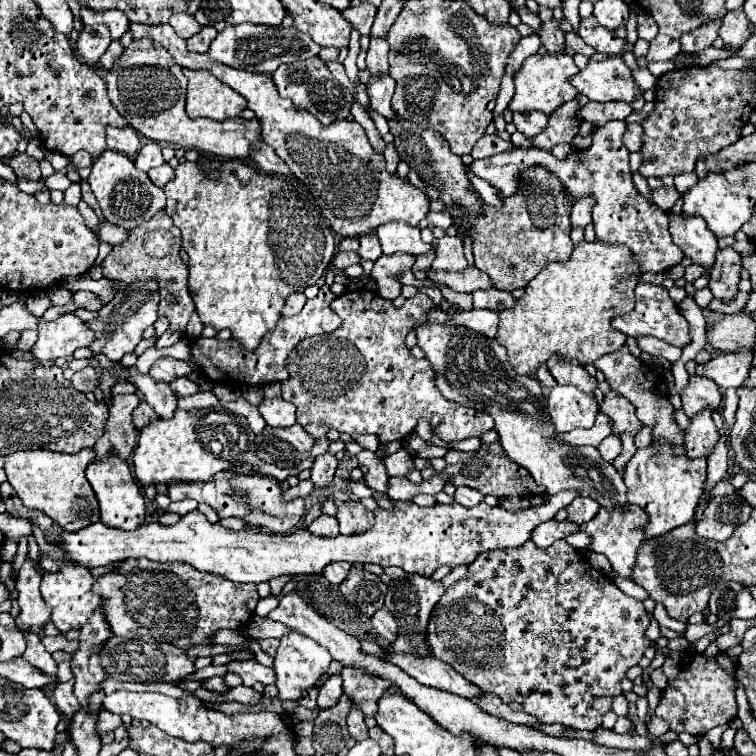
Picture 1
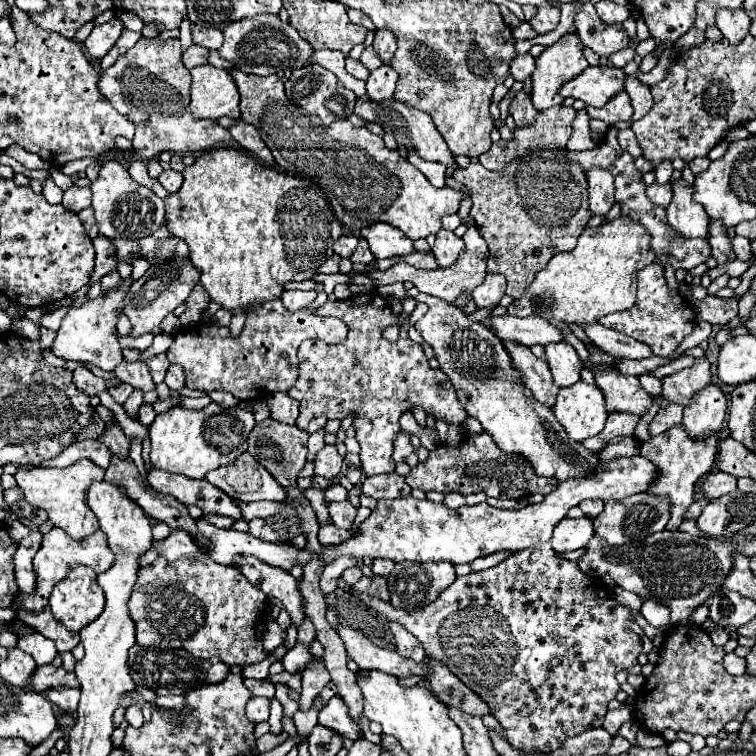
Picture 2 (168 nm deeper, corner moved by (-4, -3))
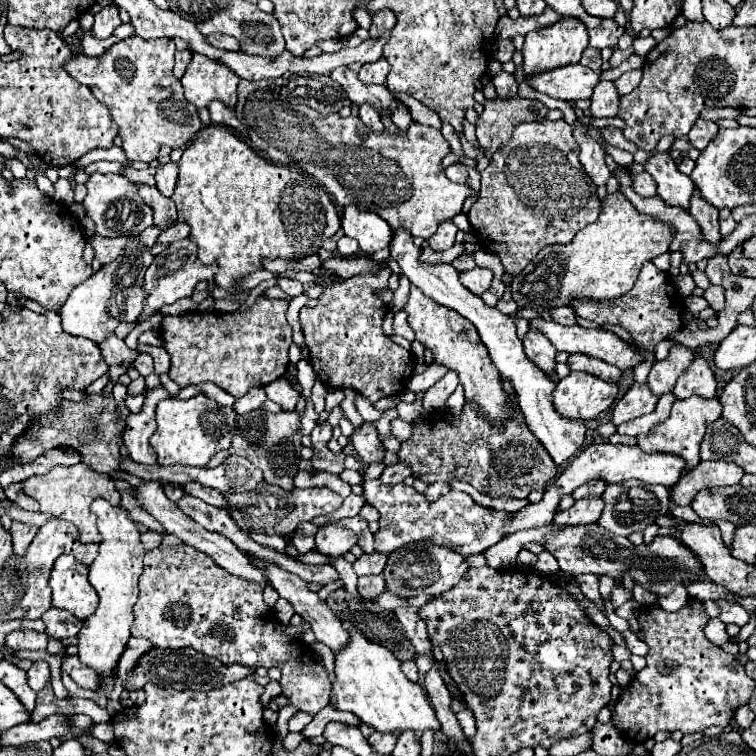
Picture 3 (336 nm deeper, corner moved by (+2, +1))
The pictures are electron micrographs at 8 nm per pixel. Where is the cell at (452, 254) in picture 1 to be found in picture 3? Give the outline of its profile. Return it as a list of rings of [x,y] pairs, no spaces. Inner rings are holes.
[[[447,219],[443,223],[439,223],[437,231],[429,237],[429,247],[435,251],[445,251],[455,243],[455,235],[457,235],[457,227],[455,223],[451,223],[453,219]]]

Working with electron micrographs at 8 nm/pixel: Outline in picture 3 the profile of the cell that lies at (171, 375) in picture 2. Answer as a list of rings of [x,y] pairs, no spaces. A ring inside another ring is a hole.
[[[137,343],[137,353],[147,353],[147,355],[153,357],[155,373],[157,375],[169,371],[169,355],[167,355],[167,351],[163,347],[153,347],[153,345],[141,345],[141,343]]]

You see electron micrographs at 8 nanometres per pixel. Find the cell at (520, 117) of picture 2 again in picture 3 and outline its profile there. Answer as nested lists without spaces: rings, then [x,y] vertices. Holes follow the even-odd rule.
[[[507,71],[495,73],[491,81],[493,81],[493,85],[495,85],[499,97],[511,97],[511,95],[517,95],[517,83],[515,83],[515,77],[509,75]]]

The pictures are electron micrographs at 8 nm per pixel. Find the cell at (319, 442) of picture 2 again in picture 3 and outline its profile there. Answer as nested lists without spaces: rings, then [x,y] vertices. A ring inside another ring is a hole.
[[[317,380],[312,388],[311,399],[314,403],[315,411],[320,414],[325,408],[325,398],[328,393],[328,387],[323,382]]]

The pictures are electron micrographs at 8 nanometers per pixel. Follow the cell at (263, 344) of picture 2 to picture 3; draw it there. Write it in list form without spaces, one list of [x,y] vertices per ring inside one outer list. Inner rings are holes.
[[[259,297],[251,307],[241,309],[237,313],[217,313],[217,311],[193,311],[187,315],[171,317],[165,315],[161,323],[163,331],[163,347],[171,355],[171,369],[169,377],[179,385],[179,387],[189,387],[189,385],[199,385],[203,381],[211,381],[225,389],[233,397],[243,397],[249,389],[253,387],[265,387],[271,381],[279,379],[289,365],[289,345],[291,345],[291,327],[285,319],[289,303],[283,299],[269,299],[269,297]]]

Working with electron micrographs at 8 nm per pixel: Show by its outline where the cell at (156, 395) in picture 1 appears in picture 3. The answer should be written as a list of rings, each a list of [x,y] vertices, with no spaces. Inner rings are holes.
[[[111,333],[103,343],[99,343],[99,349],[101,349],[101,355],[105,357],[107,365],[121,365],[121,363],[125,363],[125,361],[133,363],[135,357],[139,355],[137,351],[129,349],[129,347],[125,345],[125,341],[117,339],[115,333]]]

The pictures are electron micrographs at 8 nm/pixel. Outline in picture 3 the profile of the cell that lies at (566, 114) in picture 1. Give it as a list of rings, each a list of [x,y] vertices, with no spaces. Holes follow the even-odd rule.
[[[495,97],[485,99],[483,111],[475,123],[475,135],[483,149],[495,153],[519,123],[543,121],[547,107],[539,101],[529,101],[521,97]]]

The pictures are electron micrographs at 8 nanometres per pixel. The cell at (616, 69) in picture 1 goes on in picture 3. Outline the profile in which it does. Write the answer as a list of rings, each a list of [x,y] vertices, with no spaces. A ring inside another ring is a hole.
[[[577,63],[555,67],[543,73],[531,73],[531,77],[525,77],[525,81],[535,91],[545,93],[553,99],[579,101],[591,97],[593,87],[599,83],[599,71],[595,73],[589,67]]]

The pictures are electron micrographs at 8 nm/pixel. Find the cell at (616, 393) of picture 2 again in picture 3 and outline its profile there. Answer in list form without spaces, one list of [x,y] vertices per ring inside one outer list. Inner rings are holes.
[[[573,353],[567,359],[567,365],[571,371],[587,371],[587,373],[595,373],[597,377],[605,377],[607,381],[619,381],[621,379],[621,371],[613,369],[611,365],[605,365],[603,361],[597,361],[595,357],[583,355],[583,353]]]

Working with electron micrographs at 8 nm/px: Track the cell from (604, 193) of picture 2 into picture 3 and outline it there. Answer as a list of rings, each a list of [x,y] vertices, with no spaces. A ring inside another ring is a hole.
[[[577,121],[573,125],[573,139],[579,145],[579,161],[585,167],[587,175],[597,183],[597,185],[607,185],[607,179],[611,177],[611,171],[605,165],[605,149],[589,137],[587,125]]]

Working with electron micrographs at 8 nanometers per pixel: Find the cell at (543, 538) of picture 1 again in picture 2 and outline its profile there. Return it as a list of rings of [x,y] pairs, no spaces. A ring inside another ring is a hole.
[[[565,517],[553,529],[551,545],[555,553],[567,553],[587,545],[591,537],[593,537],[593,521],[589,517],[579,517],[579,519]]]

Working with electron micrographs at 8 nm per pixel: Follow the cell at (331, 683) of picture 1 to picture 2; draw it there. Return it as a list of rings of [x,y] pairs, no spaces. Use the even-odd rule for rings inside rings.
[[[333,695],[329,703],[319,711],[319,723],[329,729],[335,729],[347,739],[353,739],[353,741],[359,739],[359,729],[357,725],[353,725],[351,717],[347,715],[347,705],[339,695]]]

